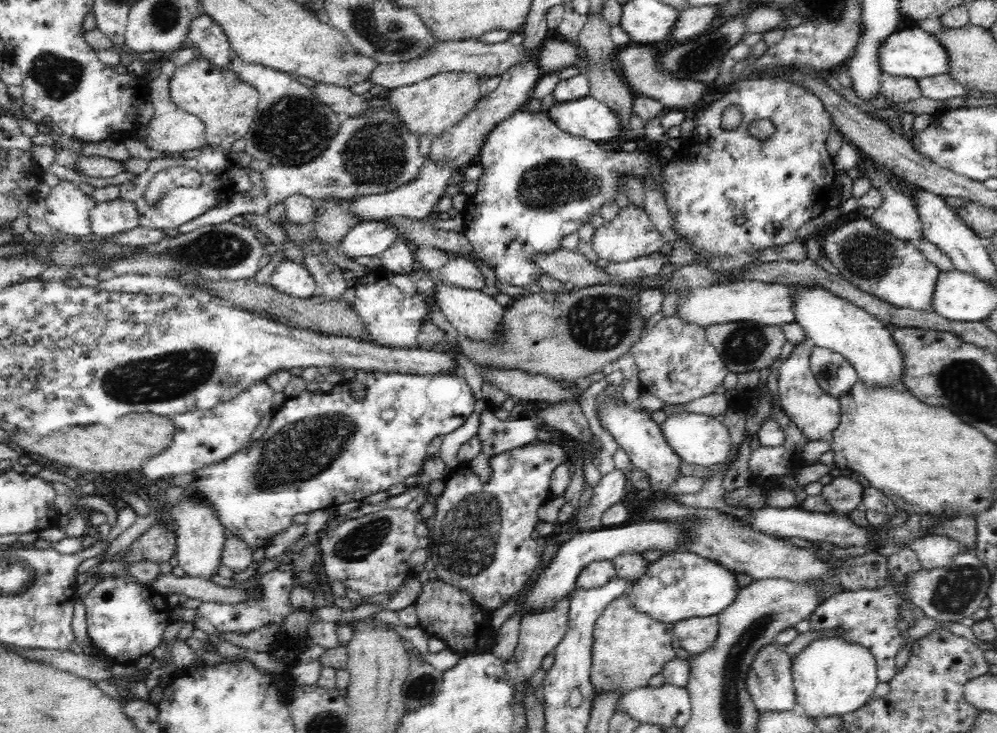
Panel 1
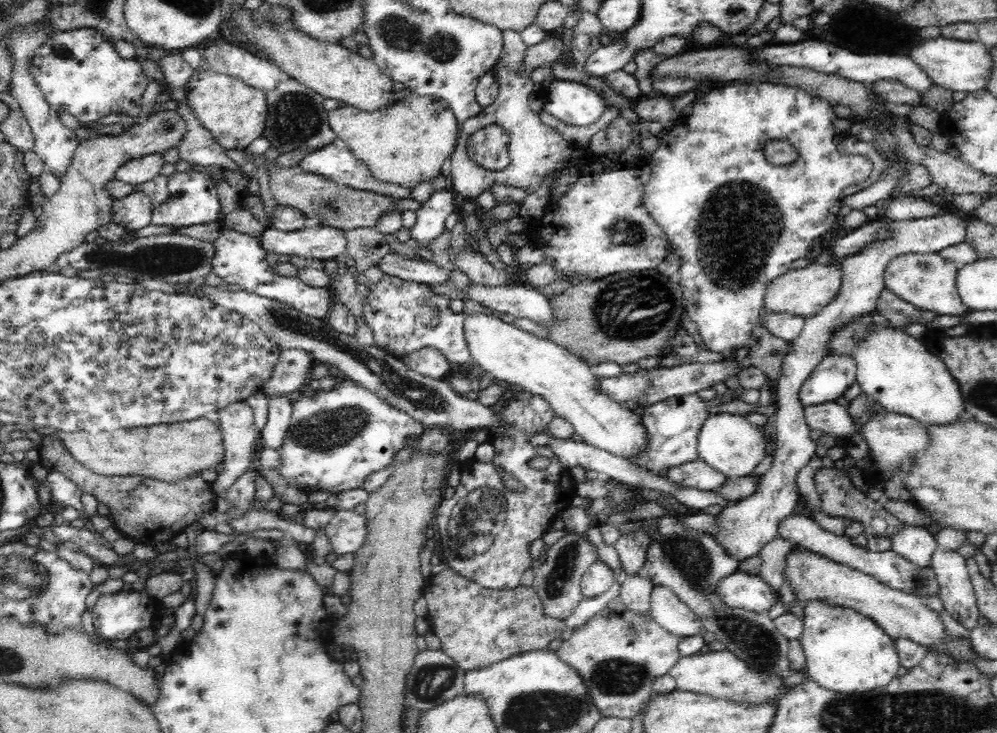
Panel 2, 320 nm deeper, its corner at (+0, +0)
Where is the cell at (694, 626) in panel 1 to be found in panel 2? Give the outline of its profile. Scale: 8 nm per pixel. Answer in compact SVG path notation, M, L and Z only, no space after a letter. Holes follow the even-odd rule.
M654 585L651 594L651 617L678 638L704 632L701 619L666 586Z

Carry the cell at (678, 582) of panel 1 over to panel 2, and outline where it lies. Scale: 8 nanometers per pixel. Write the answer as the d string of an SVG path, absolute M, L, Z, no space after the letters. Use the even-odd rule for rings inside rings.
M734 571L724 575L714 586L714 594L731 609L767 613L772 604L780 601L760 575Z

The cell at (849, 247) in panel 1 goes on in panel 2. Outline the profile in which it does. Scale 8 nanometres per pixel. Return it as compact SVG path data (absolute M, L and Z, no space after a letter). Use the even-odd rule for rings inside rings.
M908 253L898 255L887 263L883 272L883 284L890 292L919 309L931 310L939 315L962 317L970 310L955 290L958 270L956 263L946 260L940 253Z

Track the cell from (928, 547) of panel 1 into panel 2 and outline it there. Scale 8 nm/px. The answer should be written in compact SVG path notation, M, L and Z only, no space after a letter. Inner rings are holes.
M937 547L932 556L931 568L936 573L938 587L940 587L940 600L944 603L944 608L948 610L948 614L960 622L969 632L978 626L978 618L981 614L978 610L975 589L972 585L972 579L964 559L958 552L943 550Z

